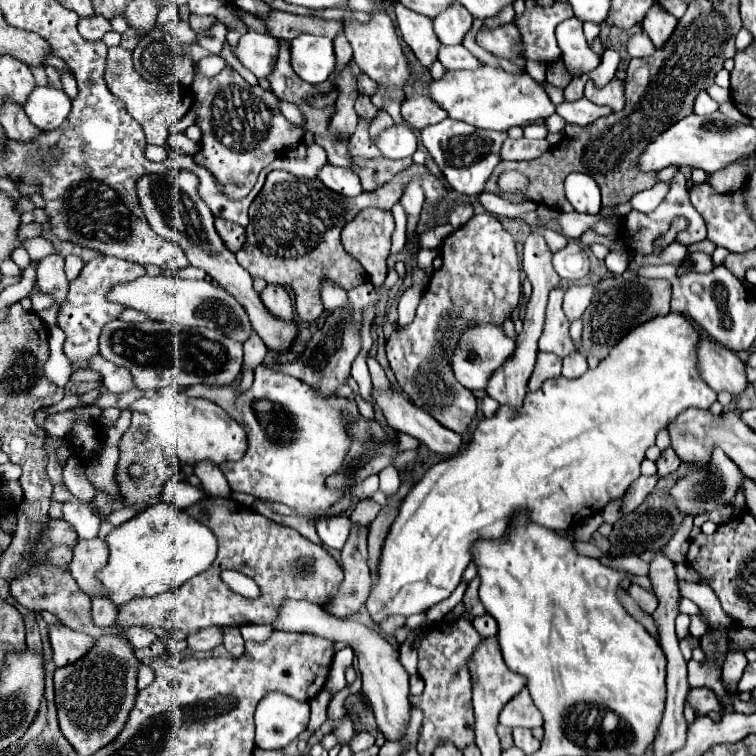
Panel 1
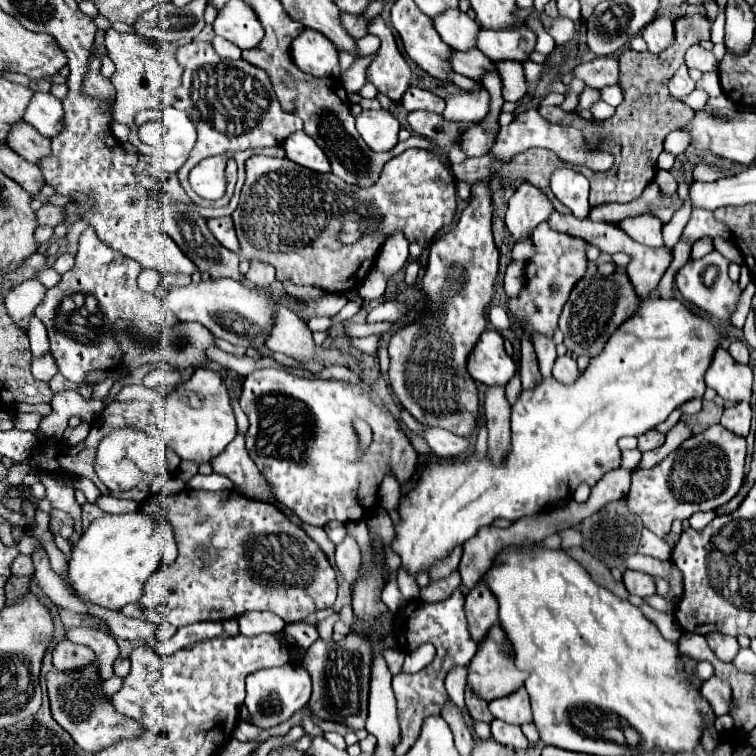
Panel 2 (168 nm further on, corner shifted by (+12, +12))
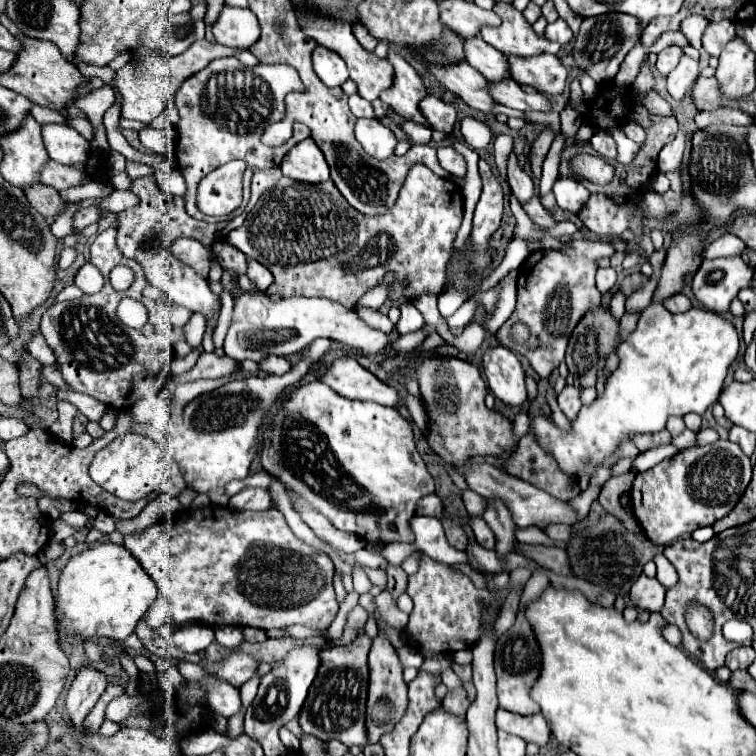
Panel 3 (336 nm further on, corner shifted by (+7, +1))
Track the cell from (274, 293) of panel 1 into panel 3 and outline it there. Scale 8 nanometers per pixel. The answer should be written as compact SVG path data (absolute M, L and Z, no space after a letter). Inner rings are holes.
M249 259L247 275L249 275L251 283L253 283L259 291L263 291L263 293L265 293L265 291L271 287L271 283L273 283L273 275L269 273L269 269L267 269L267 267L263 267L261 263L253 261L253 259Z

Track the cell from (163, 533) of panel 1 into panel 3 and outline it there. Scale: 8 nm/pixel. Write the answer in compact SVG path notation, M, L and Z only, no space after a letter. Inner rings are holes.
M101 541L73 555L59 577L57 619L65 621L65 631L79 639L107 637L121 641L129 637L139 619L157 599L157 585L145 573L131 551L113 541Z

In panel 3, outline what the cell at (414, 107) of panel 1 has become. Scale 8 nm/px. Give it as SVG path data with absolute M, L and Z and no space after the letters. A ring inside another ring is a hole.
M427 95L425 99L421 99L419 109L421 109L423 117L429 121L429 125L431 125L433 129L449 131L449 133L453 131L457 113L455 113L455 109L453 109L449 103L443 103L441 99L437 99L437 97L433 97L433 95Z

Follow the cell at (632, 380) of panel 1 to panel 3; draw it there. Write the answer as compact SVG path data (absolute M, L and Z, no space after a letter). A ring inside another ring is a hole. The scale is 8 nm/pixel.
M653 301L653 303L647 307L647 311L641 313L641 319L639 319L639 323L637 323L637 329L617 347L619 367L617 367L617 369L613 371L613 375L607 379L607 387L605 387L603 395L601 395L599 399L595 399L591 405L583 405L583 407L581 407L577 419L571 421L571 429L561 429L561 427L557 427L557 425L553 423L553 419L543 417L543 415L535 415L535 417L531 419L531 425L529 425L529 433L537 439L537 443L539 443L549 455L553 455L553 459L557 461L557 465L561 467L563 473L567 473L569 477L575 477L575 479L583 477L585 473L587 473L589 477L593 477L593 475L595 475L595 469L597 469L607 457L611 457L611 455L619 449L619 445L621 445L623 441L633 439L633 437L639 435L639 433L659 433L659 431L665 429L667 419L669 419L671 415L679 415L679 417L683 417L683 415L687 415L687 413L699 413L699 415L701 415L701 413L707 411L707 407L711 407L711 405L717 401L717 397L719 397L719 393L721 393L721 387L723 387L723 381L725 381L725 375L727 375L727 369L729 369L729 365L735 361L735 357L737 357L737 353L739 353L739 337L737 337L737 331L733 331L733 329L735 329L735 327L733 327L729 321L725 321L721 315L711 313L711 311L707 311L707 309L691 309L691 311L687 311L687 313L669 313L659 301Z

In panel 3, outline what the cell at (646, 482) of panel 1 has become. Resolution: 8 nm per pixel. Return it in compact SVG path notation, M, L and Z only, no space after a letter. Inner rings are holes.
M701 429L701 431L697 431L697 443L695 445L709 445L709 443L715 443L717 439L719 439L719 435L715 429Z

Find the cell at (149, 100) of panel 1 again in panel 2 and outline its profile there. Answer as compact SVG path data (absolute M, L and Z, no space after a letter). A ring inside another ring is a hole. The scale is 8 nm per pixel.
M110 28L106 32L106 48L108 48L110 60L116 66L116 72L110 78L110 82L116 88L116 108L114 108L116 122L134 128L134 116L138 110L146 110L146 108L158 110L158 108L170 106L172 90L180 86L182 68L178 60L174 64L172 60L174 56L168 52L168 48L164 48L164 44L158 44L158 42L152 44L136 36L134 32L120 34L114 28ZM174 66L176 66L176 74L174 74Z

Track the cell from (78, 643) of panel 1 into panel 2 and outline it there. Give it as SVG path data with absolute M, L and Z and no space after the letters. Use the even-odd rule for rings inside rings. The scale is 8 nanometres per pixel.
M64 640L54 650L54 668L58 672L72 672L94 664L94 652L88 646Z

